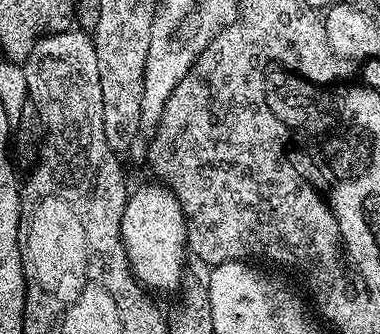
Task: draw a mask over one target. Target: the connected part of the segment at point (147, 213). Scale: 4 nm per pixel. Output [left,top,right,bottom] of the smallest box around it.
[121,182,188,289]

